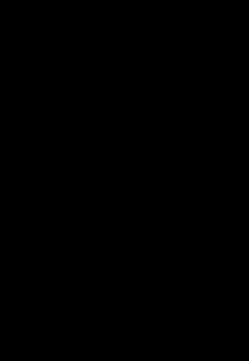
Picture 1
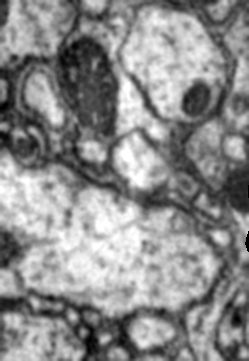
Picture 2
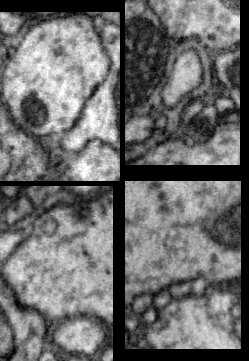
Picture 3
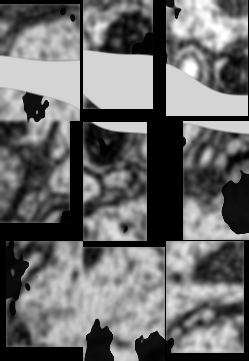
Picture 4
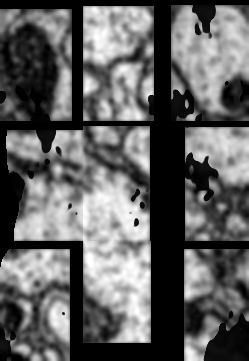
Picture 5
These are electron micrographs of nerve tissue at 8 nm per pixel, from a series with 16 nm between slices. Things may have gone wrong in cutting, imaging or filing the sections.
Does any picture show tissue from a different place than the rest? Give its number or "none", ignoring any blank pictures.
none

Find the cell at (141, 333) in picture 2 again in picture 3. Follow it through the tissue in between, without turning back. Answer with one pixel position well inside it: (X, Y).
(82, 336)

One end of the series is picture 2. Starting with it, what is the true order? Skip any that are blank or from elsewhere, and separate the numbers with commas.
2, 3, 5, 4

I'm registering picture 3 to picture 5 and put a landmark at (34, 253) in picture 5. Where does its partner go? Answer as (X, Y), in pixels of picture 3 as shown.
(216, 7)

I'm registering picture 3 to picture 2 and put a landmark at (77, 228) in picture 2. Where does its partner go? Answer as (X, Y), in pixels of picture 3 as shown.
(152, 212)

